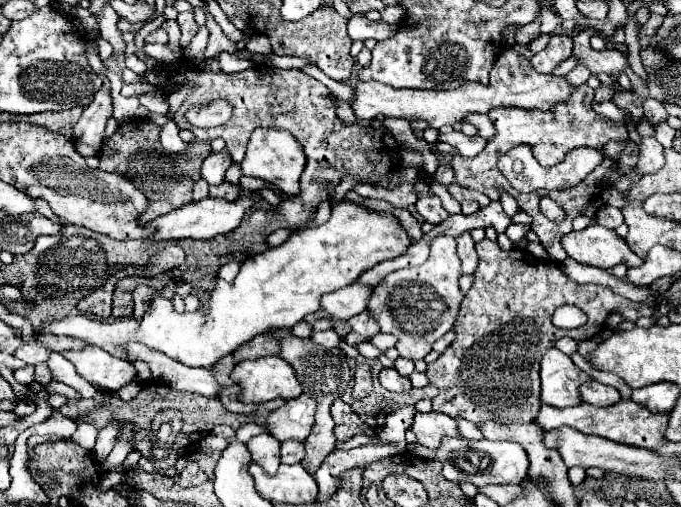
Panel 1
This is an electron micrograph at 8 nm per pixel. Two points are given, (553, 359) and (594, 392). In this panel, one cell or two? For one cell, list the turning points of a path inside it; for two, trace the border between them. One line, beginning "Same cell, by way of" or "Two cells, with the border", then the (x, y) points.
Two cells, with the border (582, 402), (579, 393), (579, 385), (581, 383), (584, 383), (585, 381), (592, 380)

